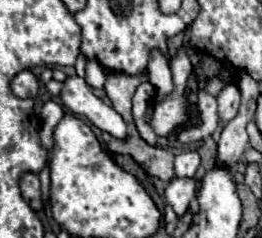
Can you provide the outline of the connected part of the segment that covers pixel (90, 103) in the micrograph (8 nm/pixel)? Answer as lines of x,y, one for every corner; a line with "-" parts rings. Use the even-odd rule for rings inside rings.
78,75
66,77
58,99
68,111
90,119
96,127
100,127
102,131
108,131
116,139
126,137
124,119
110,105
102,103
94,93
90,93
88,83
82,77
78,77

